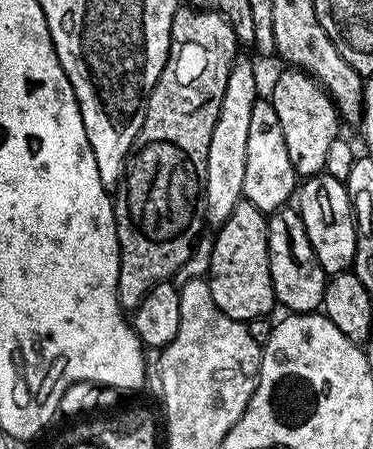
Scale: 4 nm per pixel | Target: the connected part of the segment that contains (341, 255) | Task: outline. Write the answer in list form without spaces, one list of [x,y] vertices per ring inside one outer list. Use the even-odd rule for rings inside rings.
[[[327,175],[309,176],[302,181],[297,192],[297,211],[305,222],[305,234],[309,234],[317,262],[328,277],[333,277],[354,265],[357,229],[346,183],[340,177],[338,180],[335,176]]]

